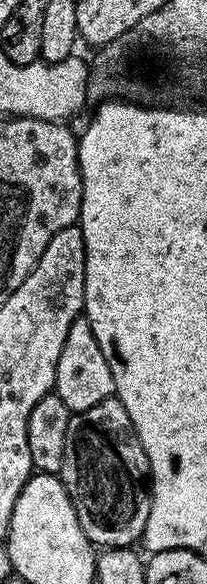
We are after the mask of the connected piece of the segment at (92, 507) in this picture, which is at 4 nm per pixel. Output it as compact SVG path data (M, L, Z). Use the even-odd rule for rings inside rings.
M115 396L86 407L86 411L69 416L66 427L66 451L62 455L62 471L59 482L64 487L70 507L78 519L78 527L88 536L89 542L105 545L122 545L135 542L142 527L142 515L146 515L148 502L148 468L142 455L142 447L130 427L130 419Z

